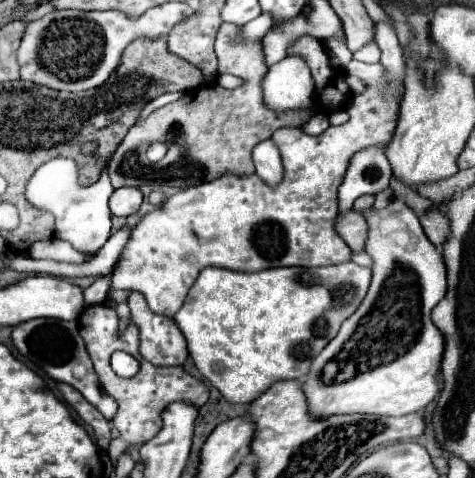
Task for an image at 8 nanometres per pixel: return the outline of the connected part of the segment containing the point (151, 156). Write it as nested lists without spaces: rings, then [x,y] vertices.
[[[153,143],[151,144],[146,152],[146,156],[152,164],[156,164],[156,162],[160,161],[166,154],[168,150],[169,143]]]

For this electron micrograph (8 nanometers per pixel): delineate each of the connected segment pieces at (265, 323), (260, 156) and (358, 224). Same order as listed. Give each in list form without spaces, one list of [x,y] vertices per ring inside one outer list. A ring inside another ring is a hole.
[[[344,262],[344,264],[336,264],[336,266],[324,266],[324,268],[268,268],[268,270],[262,270],[262,272],[232,272],[232,270],[222,270],[222,268],[204,268],[200,272],[200,276],[196,278],[194,286],[190,288],[182,308],[176,312],[174,320],[176,320],[178,328],[182,330],[186,342],[188,342],[188,352],[190,352],[196,368],[200,370],[200,374],[206,380],[210,380],[210,384],[228,402],[232,402],[232,404],[250,404],[262,392],[266,392],[266,388],[270,388],[274,382],[278,382],[278,380],[298,380],[310,370],[312,360],[338,334],[342,322],[346,318],[350,318],[358,310],[358,304],[364,300],[364,296],[368,292],[370,278],[372,278],[372,270],[370,268],[362,268],[362,266],[354,264],[354,262]]]
[[[264,140],[254,148],[254,166],[256,166],[256,174],[268,186],[278,186],[284,178],[282,158],[272,140]]]
[[[346,212],[346,216],[338,214],[336,218],[338,236],[352,248],[353,252],[364,250],[364,242],[368,236],[368,224],[360,212]]]

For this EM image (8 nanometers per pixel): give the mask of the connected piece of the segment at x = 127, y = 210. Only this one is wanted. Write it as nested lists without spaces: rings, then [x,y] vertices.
[[[118,188],[110,196],[110,210],[116,216],[130,216],[138,212],[142,204],[142,192],[138,188]]]

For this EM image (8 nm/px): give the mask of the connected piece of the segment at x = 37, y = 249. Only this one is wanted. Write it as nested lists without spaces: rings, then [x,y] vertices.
[[[58,238],[34,242],[30,246],[30,256],[48,258],[48,260],[56,260],[56,262],[78,262],[78,264],[82,264],[86,260],[86,256],[82,252],[76,252],[68,242],[58,240]]]

